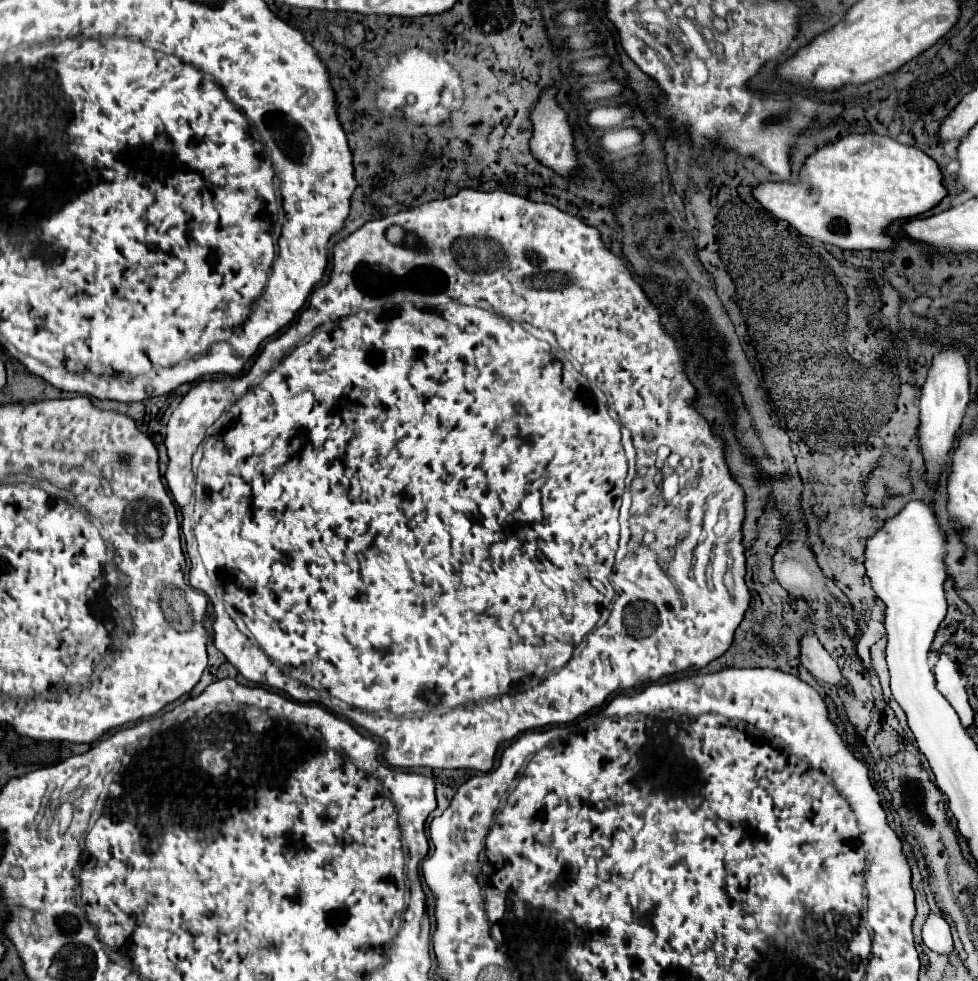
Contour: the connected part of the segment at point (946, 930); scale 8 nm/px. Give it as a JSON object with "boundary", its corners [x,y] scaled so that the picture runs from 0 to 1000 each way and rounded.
{"boundary":[[[952,932],[944,944],[944,960],[958,972],[972,975],[974,972],[974,956],[972,946],[964,934]]]}

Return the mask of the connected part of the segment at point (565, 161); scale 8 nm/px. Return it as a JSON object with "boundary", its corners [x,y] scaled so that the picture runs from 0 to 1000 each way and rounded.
{"boundary":[[[561,90],[553,96],[551,106],[547,108],[545,116],[543,116],[543,124],[545,124],[545,141],[543,141],[543,155],[545,159],[565,171],[570,177],[574,179],[582,179],[588,171],[588,155],[586,155],[586,141],[584,141],[584,128],[580,126],[580,116],[570,108],[567,104],[567,96],[570,90]]]}

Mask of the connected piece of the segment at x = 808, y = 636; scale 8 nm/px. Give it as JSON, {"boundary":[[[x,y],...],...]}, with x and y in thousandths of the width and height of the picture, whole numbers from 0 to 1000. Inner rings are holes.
{"boundary":[[[827,642],[817,652],[819,661],[819,677],[837,693],[846,697],[860,697],[866,701],[866,695],[862,693],[856,675],[848,669],[848,665],[842,661],[837,650]]]}

